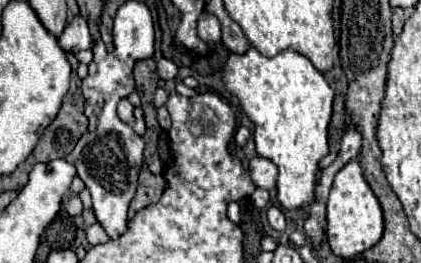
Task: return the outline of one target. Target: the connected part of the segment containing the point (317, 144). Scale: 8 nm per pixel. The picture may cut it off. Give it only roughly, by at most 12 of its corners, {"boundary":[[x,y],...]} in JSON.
{"boundary":[[292,49],[232,53],[224,83],[280,171],[278,203],[316,201],[334,91]]}

